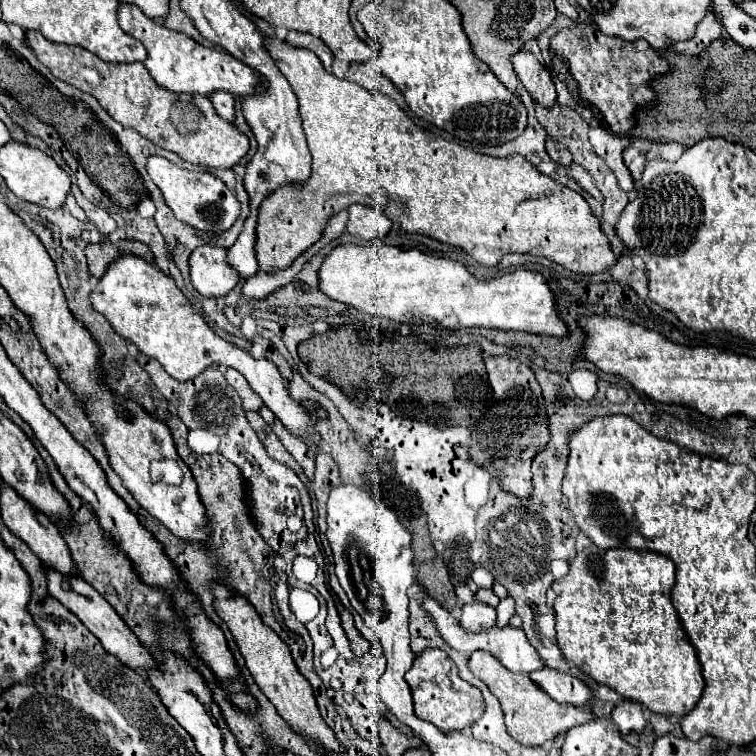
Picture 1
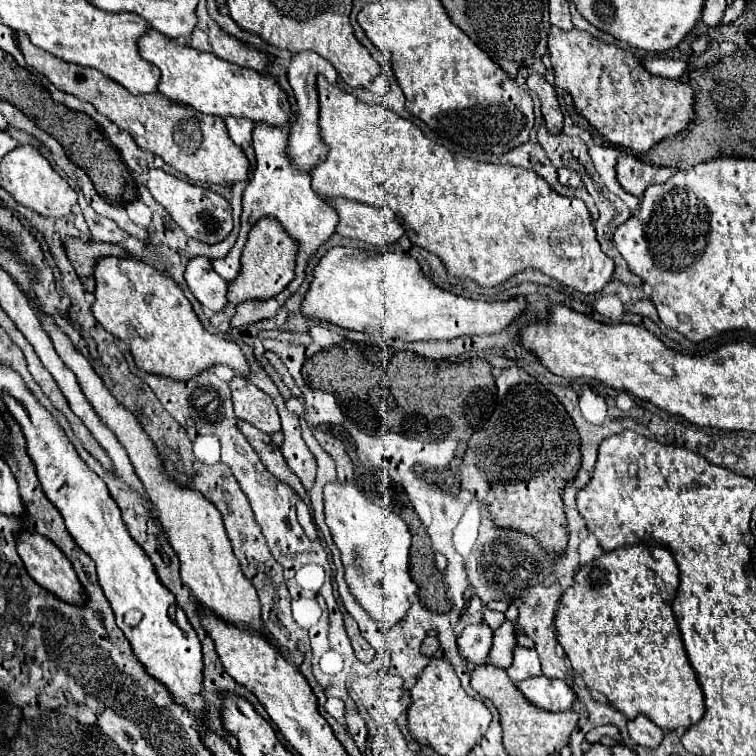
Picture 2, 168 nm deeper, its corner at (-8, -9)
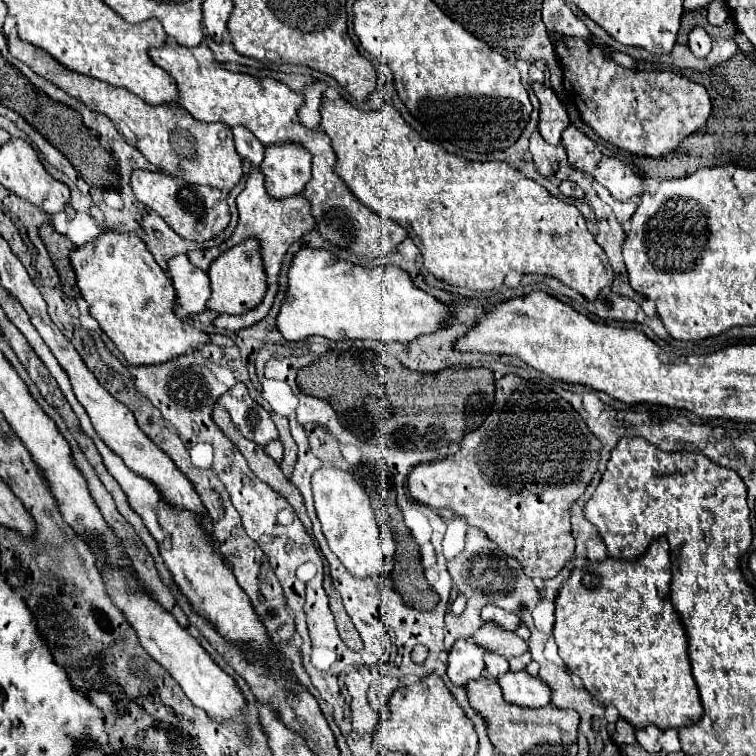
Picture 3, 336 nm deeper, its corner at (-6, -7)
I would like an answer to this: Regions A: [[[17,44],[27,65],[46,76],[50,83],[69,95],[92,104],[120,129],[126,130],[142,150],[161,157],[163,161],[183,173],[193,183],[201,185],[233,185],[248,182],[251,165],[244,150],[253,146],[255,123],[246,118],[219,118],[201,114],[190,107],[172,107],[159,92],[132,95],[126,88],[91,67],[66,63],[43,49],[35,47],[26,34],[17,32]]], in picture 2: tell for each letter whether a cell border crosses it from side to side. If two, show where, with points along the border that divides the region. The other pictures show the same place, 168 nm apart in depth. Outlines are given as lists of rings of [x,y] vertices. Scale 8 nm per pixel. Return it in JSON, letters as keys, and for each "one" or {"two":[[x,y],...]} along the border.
{"A":{"two":[[224,118],[223,121],[228,136],[243,150]]}}

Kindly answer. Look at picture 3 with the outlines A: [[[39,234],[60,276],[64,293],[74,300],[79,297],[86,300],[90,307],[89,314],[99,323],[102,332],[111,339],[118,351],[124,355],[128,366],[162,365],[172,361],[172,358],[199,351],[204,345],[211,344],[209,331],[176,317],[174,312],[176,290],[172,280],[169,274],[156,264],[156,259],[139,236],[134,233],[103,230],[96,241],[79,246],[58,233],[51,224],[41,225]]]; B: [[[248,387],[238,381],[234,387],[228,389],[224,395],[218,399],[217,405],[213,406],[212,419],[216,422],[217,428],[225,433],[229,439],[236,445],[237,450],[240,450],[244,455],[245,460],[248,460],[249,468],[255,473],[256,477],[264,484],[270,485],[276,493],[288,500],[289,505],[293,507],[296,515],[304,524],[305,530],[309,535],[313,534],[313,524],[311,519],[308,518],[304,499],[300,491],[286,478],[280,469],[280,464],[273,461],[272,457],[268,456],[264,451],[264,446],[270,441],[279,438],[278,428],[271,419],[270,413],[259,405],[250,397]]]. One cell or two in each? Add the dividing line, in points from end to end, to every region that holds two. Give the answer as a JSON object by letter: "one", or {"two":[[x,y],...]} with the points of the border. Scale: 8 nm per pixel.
{"A":{"two":[[79,246],[70,253],[69,261],[75,273],[76,286],[81,296]]},"B":{"two":[[217,404],[227,412],[232,423],[246,437],[263,446]]}}

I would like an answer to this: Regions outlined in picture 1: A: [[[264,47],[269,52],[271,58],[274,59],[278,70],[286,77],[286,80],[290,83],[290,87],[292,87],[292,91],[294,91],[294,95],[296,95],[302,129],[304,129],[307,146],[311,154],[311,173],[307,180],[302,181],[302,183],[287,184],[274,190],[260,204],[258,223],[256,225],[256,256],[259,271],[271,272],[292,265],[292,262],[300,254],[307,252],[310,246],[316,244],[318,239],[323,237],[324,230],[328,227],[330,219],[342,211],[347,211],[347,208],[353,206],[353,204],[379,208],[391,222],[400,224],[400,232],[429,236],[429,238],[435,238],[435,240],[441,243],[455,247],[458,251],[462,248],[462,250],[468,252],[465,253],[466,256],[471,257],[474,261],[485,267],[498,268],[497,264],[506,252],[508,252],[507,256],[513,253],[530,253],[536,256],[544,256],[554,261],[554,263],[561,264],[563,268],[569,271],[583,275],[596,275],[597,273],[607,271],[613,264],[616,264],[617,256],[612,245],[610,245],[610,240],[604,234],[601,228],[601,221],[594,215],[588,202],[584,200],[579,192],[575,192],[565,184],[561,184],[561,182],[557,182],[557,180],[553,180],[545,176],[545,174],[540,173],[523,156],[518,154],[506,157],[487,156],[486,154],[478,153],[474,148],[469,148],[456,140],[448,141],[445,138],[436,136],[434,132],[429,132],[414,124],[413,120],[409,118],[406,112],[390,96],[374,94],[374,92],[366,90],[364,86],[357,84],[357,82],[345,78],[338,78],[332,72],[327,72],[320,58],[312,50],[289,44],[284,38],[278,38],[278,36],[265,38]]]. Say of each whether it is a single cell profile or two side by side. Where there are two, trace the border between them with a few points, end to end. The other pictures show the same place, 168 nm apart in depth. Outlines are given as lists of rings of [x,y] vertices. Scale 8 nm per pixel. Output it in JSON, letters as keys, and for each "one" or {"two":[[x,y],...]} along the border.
{"A":"one"}

